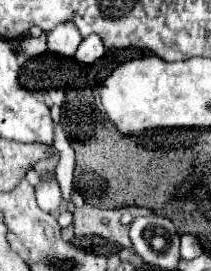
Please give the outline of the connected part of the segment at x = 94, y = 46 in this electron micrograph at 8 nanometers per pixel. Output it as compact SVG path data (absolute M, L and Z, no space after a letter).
M97 34L83 38L83 42L79 44L77 52L75 52L75 60L81 64L93 64L97 62L101 56L105 54L105 48L101 44L101 38Z

